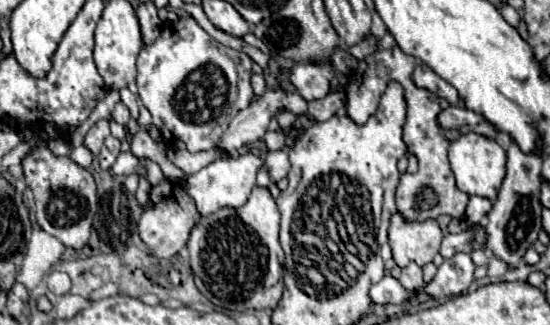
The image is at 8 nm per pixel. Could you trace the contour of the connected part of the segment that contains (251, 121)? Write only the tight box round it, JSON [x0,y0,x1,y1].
[218,88,308,152]

